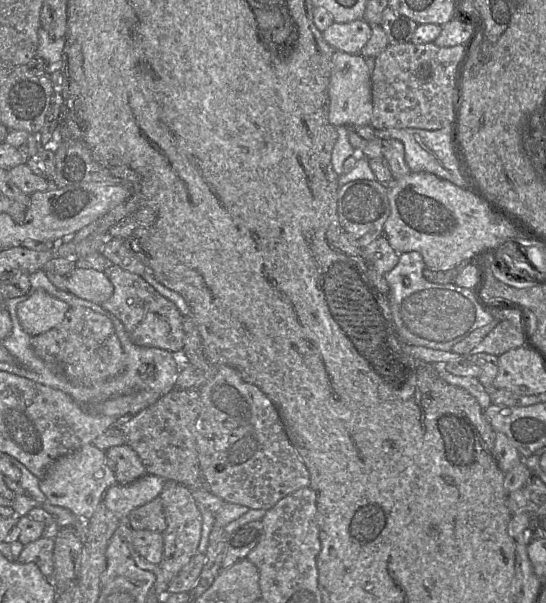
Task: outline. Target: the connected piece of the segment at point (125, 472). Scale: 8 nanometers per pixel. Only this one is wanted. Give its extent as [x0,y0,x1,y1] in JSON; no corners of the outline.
[106,444,146,484]

